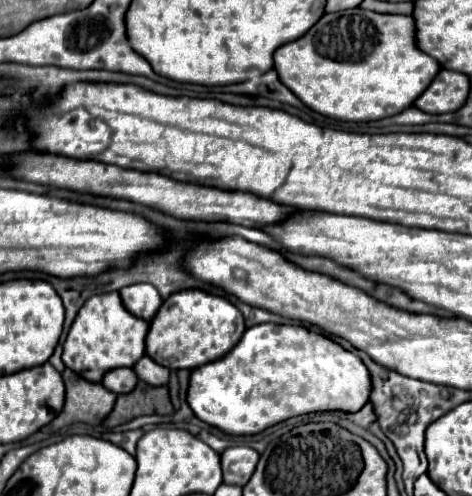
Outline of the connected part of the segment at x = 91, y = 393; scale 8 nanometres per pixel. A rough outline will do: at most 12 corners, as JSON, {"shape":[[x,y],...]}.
{"shape":[[63,371],[67,397],[57,427],[97,425],[117,395]]}

